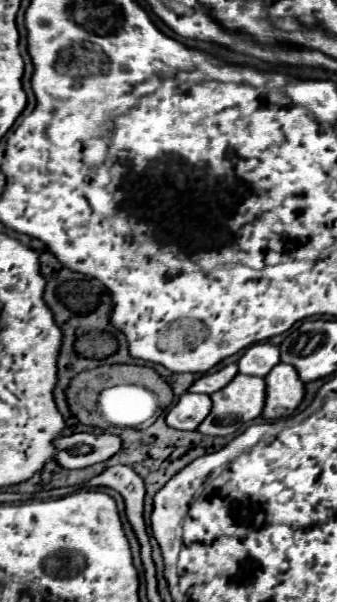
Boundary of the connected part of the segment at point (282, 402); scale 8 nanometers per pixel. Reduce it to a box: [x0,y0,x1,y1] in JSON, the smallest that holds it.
[263,364,303,420]

